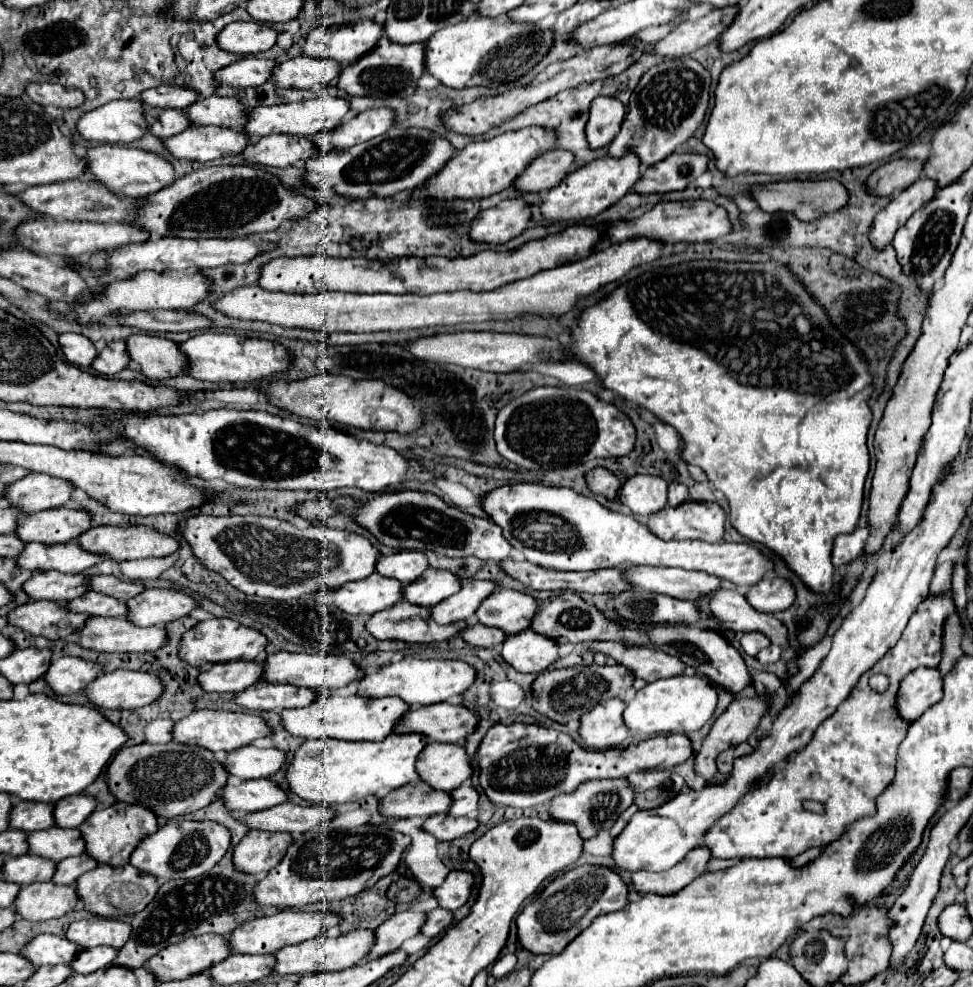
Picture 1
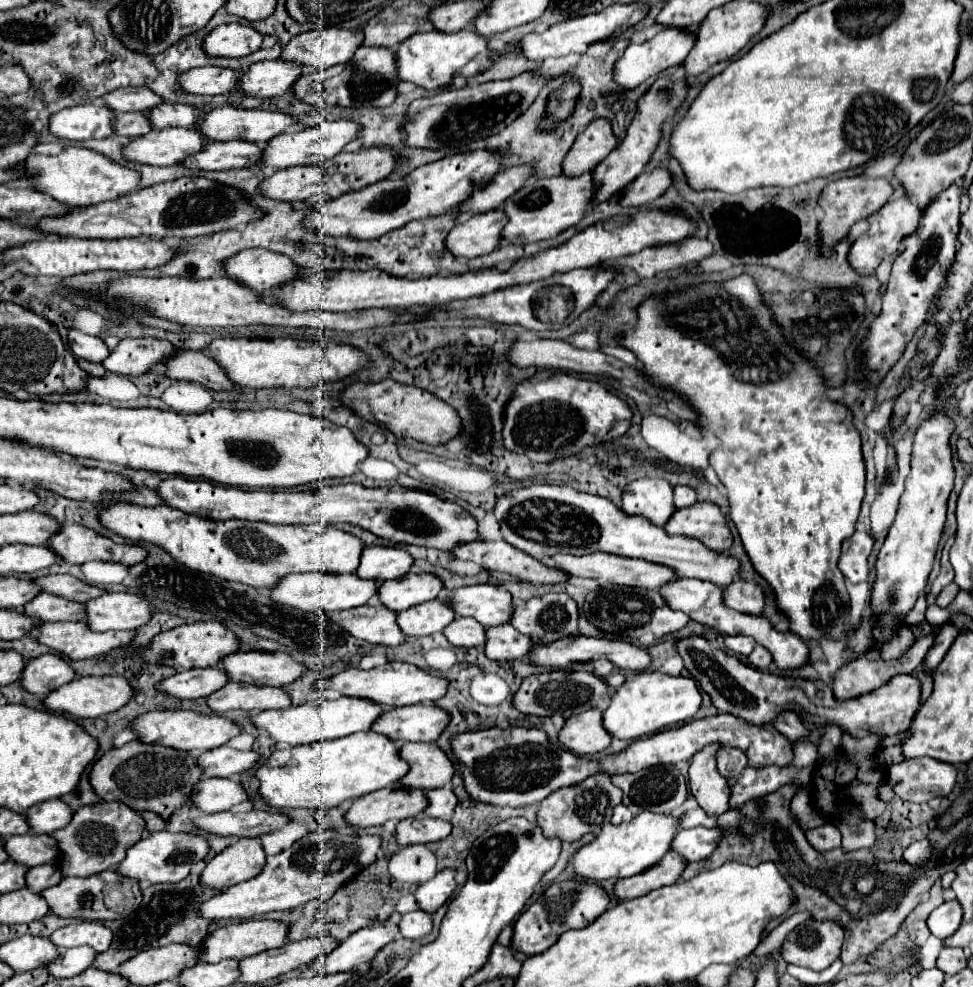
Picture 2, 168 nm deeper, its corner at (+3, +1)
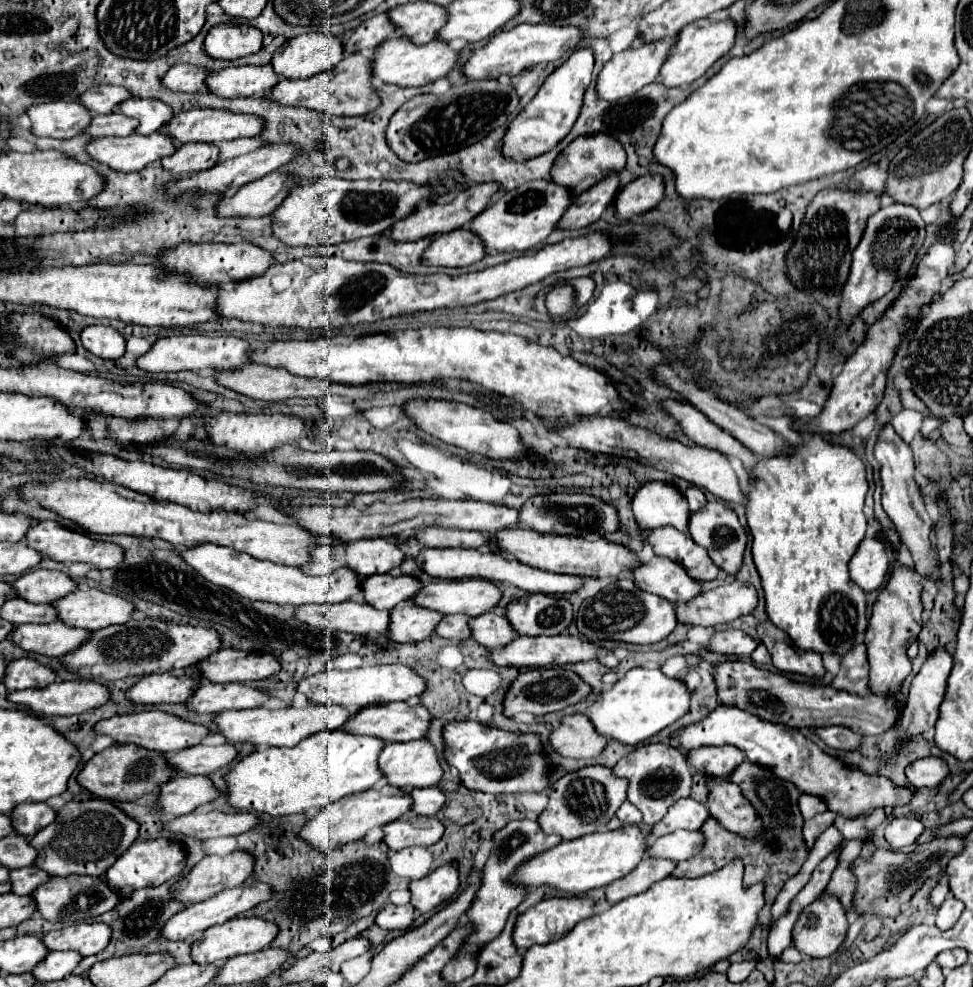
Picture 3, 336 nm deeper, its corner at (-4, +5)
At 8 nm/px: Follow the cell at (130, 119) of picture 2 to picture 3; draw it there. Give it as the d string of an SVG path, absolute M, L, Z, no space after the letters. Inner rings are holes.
M99 114L91 120L91 126L87 128L85 134L93 136L93 138L103 138L103 136L129 136L135 132L139 124L135 122L135 118L127 118L125 114Z

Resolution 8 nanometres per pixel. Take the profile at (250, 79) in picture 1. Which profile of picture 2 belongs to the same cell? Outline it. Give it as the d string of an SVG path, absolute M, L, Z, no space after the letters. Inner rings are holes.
M192 68L188 72L182 72L178 76L178 86L188 94L204 94L204 96L216 96L216 94L228 94L232 88L236 88L240 72L230 68Z

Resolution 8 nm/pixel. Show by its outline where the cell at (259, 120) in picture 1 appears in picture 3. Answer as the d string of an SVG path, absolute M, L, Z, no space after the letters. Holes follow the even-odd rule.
M201 108L201 110L185 110L173 116L173 120L163 128L165 134L175 138L175 142L223 142L223 140L235 140L241 136L257 136L265 126L265 120L257 118L255 114L235 114L229 110L213 110L213 108Z

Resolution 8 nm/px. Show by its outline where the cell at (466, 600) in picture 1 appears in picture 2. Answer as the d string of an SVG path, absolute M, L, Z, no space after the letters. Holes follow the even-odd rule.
M436 598L398 612L396 624L406 636L420 638L430 636L434 632L442 632L444 626L448 626L448 622L452 622L454 618L456 614L452 614L452 610L448 610L448 606L444 606L444 602Z

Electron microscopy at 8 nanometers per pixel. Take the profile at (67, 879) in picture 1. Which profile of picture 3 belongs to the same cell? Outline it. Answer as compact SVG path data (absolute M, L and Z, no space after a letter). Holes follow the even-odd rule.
M27 866L27 868L19 868L19 870L11 870L13 892L21 894L21 896L27 896L27 894L35 892L47 880L49 880L49 874L45 870L39 870L37 866Z

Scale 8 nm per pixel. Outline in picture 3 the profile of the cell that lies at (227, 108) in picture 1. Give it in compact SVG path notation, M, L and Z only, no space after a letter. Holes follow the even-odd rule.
M131 98L119 106L119 112L131 118L139 120L139 128L135 132L139 134L153 134L159 128L167 126L173 118L171 106L159 100L143 100L143 98Z

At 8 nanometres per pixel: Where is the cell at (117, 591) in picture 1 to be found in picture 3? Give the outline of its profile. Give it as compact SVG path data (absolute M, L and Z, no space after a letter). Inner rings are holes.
M31 570L23 574L15 584L19 592L19 598L25 598L29 602L55 602L55 598L65 598L71 594L71 590L77 590L77 582L71 580L67 574L57 570Z

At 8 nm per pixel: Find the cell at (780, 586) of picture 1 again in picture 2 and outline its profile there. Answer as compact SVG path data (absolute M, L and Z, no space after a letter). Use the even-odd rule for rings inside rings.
M736 580L724 588L724 604L732 610L758 616L764 606L764 592L754 580Z

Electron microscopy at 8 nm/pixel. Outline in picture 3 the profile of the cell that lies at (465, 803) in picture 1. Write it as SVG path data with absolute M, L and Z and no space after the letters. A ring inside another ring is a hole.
M429 786L429 788L415 788L409 792L413 798L413 812L423 816L437 816L437 812L445 806L447 796L441 788Z

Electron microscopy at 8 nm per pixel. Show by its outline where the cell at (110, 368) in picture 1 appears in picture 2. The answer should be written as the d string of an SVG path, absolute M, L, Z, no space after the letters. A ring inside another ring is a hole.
M126 338L104 360L104 366L122 376L144 376L156 364L164 364L176 346L156 338Z

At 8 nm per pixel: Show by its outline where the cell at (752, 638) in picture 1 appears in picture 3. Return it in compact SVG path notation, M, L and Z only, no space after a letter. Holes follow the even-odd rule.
M723 630L717 632L709 642L707 648L719 654L727 654L727 656L735 656L735 658L747 658L753 654L753 650L757 648L757 640L747 636L743 630Z

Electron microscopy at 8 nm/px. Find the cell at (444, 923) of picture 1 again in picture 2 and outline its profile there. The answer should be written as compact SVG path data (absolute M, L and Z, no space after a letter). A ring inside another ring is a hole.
M422 910L402 914L400 922L398 922L398 930L404 938L424 938L432 932L430 914L422 912Z

